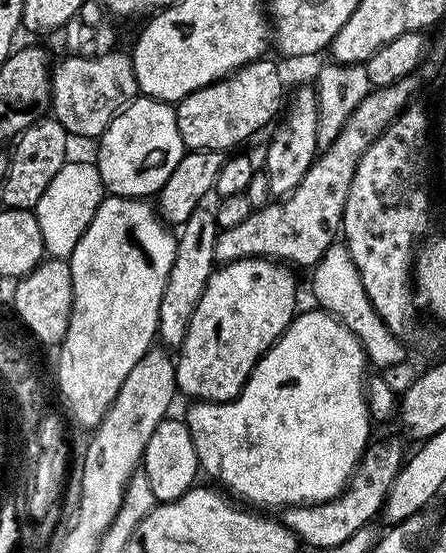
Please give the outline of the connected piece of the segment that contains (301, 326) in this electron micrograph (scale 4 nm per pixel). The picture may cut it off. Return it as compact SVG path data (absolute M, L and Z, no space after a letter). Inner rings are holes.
M313 307L310 313L298 312L291 324L286 327L285 332L282 333L281 338L271 346L268 352L258 359L257 366L253 368L253 374L245 382L240 395L233 398L232 401L210 404L206 408L209 409L206 413L201 410L204 408L200 404L190 404L193 406L190 407L189 414L184 414L183 420L191 431L191 439L195 443L195 451L197 452L200 468L204 472L206 469L211 476L218 477L230 489L230 491L228 490L230 494L238 493L239 496L246 497L253 504L253 507L266 505L269 509L277 509L280 505L318 506L340 497L349 483L349 478L353 475L353 470L357 468L357 463L361 460L362 453L365 452L371 441L371 436L369 437L371 418L369 405L365 401L365 390L367 388L365 367L367 368L367 358L364 346L361 345L360 339L338 317L334 317L320 307ZM344 397L349 400L349 429L337 429L337 401L343 400Z

